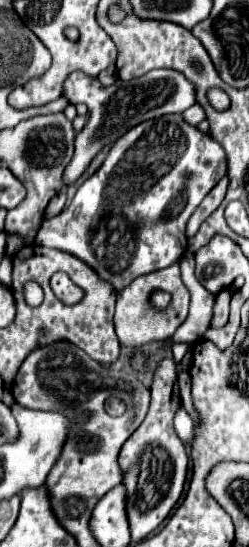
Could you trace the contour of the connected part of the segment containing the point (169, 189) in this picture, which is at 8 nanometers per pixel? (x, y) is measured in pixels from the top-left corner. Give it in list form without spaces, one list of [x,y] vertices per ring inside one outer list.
[[[182,114],[146,120],[114,142],[102,166],[78,188],[72,204],[62,210],[62,214],[42,222],[36,242],[74,254],[92,266],[102,280],[108,280],[116,290],[122,290],[134,278],[166,268],[182,258],[188,244],[184,234],[186,222],[222,176],[226,176],[226,152],[208,132],[188,126]]]

